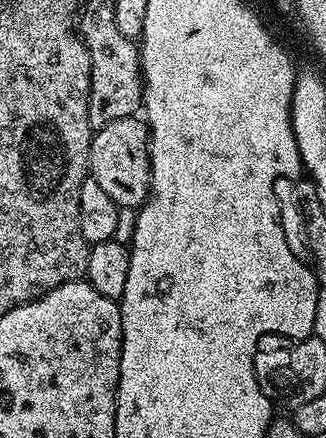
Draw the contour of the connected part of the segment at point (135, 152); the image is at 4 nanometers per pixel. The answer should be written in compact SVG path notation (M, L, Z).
M126 116L121 118L117 122L109 122L104 128L98 129L91 137L91 149L89 150L89 162L87 163L89 169L90 179L97 182L97 186L101 186L101 190L105 190L105 194L109 194L109 198L113 198L113 202L119 205L120 209L137 210L147 200L147 193L149 191L149 185L151 182L151 158L149 155L149 133L147 130L146 123L142 119L136 118L135 116Z

